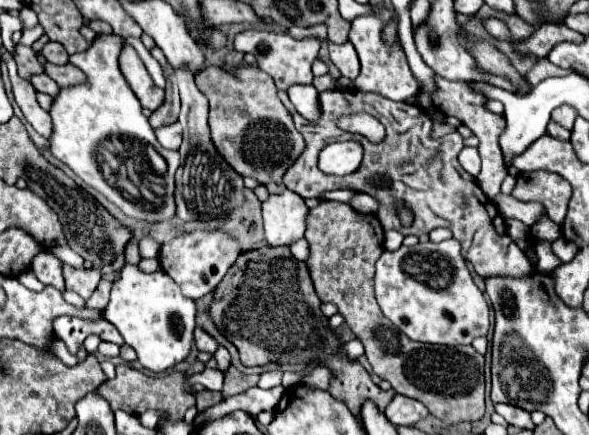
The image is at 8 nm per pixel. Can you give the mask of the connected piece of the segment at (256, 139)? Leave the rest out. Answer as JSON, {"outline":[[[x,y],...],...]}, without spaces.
{"outline":[[[239,65],[233,73],[221,69],[221,67],[205,67],[197,77],[197,87],[205,97],[209,99],[209,129],[211,129],[211,141],[215,143],[215,149],[227,159],[227,163],[243,177],[253,177],[259,183],[281,183],[283,173],[295,163],[295,159],[303,153],[303,137],[295,129],[293,119],[289,111],[283,107],[283,103],[277,97],[277,87],[273,79],[259,71],[259,67],[251,65]]]}

